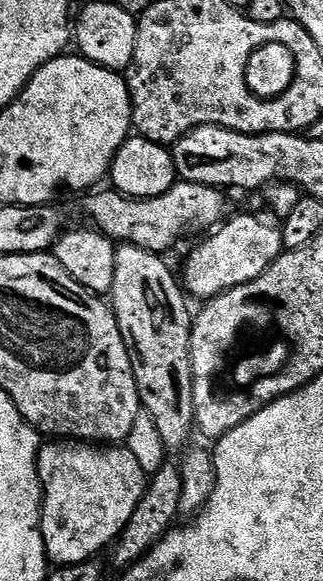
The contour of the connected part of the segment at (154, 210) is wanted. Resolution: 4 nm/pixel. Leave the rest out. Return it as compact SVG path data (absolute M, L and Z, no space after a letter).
M179 180L172 188L165 190L165 194L157 194L157 198L133 198L114 190L98 192L91 194L96 196L88 195L88 200L83 204L94 231L103 233L110 240L141 246L160 254L167 254L182 236L190 232L206 233L222 225L228 215L227 200L223 197L226 195L220 189L188 180Z

